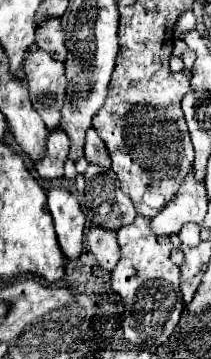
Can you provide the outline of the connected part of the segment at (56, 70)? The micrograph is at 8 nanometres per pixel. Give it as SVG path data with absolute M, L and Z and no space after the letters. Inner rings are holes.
M30 51L24 59L24 75L30 87L30 99L52 131L60 123L60 107L68 81L64 77L64 63L52 59L46 51Z

